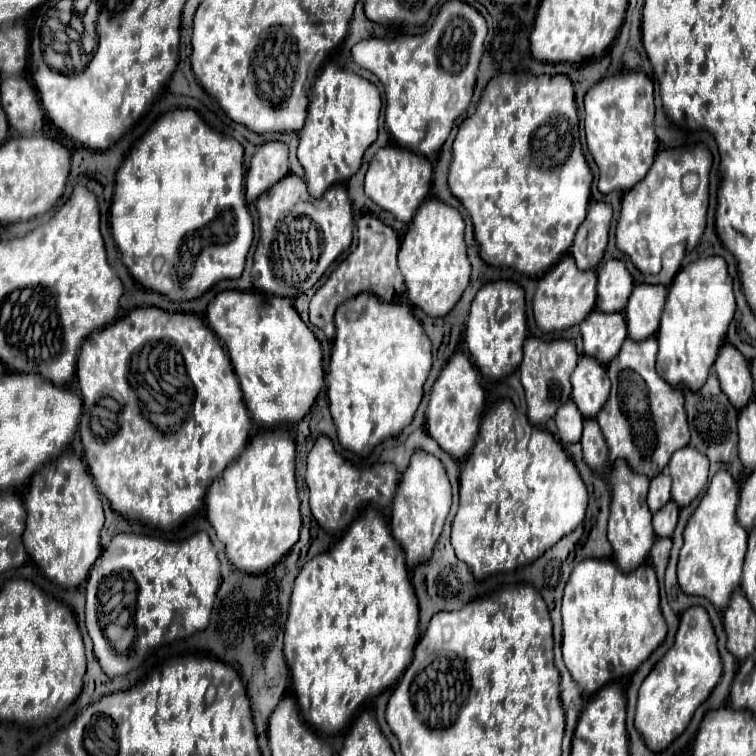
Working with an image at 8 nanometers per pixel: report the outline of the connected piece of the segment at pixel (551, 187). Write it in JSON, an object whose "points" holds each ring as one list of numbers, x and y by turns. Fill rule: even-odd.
{"points":[[503,73,497,75,489,81,485,87,479,109,475,111,473,117,465,119,459,125,459,133,453,143,453,163,449,171,449,189,451,195,457,197,463,207,469,211,473,227,475,227,475,241,479,245,479,255,487,265,493,267,511,267,527,277,537,277,545,273,549,267,553,267,559,259,563,259,565,253,569,253,573,245,573,237,577,233,577,227,583,223,587,207,589,207,589,197,591,197,591,169,585,161,585,155,581,151,581,141,579,141,579,119,577,119,577,107,575,107,575,95,573,95,573,83,565,75,555,75,551,79,547,77,533,77,533,75,517,75,517,73]]}

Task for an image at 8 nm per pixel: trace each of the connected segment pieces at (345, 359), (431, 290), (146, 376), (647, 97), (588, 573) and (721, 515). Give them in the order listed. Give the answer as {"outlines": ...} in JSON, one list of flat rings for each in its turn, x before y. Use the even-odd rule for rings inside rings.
{"outlines":[[[359,295,359,299,343,303,335,315,335,327,337,335,327,377,329,409,337,425,339,443,361,457,369,457,381,441,399,435,411,423,423,397,423,383,431,369,431,343,407,305,379,303,371,295]],[[427,199,427,203,419,207,419,215,415,215,415,223,409,223,401,239,399,269,405,279,407,297,429,317,445,317,469,285,471,265,463,231,465,223,457,209,439,199]],[[153,307,133,309,129,315,125,315,117,323,107,325,105,329,93,331,89,335,79,355,77,381,83,393,83,415,81,415,79,433,81,433,83,447,85,447,85,461,87,461,89,473,93,477,97,491,111,503,111,509,129,521,133,519,141,523,157,523,157,527,163,527,163,529,173,529,173,527,183,525,191,515,195,515,201,509,209,483,215,477,219,477,225,471,225,467,241,455,241,451,245,449,249,441,251,417,243,403,243,393,239,391,239,383,235,379,231,361,227,359,227,353,223,351,219,339,215,339,215,333,197,315,191,315,191,313,171,315,167,311,153,309]],[[617,73,593,85,585,95,585,137,589,153,599,169,597,189,607,195,611,191,629,191,639,183,653,165,659,141,653,129,655,103,651,79,637,73]],[[585,559,575,567,563,593,563,659,583,695,591,697,601,687,631,677,665,635,657,575,649,563,631,573,619,571,611,559]],[[719,471,705,497,701,499,697,511,691,515,685,527,685,543,679,555,677,581,683,593,709,599,717,609,725,609,733,591,741,583,741,567,745,557,747,531,737,523,735,511,739,503,739,487,727,471]]]}

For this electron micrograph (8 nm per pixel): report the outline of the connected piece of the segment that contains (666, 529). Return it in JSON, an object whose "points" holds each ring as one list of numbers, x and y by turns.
{"points":[[673,501,667,503,663,511,657,511,653,515,653,527,655,527,657,537,671,537,677,525,677,517,679,517,679,507]]}

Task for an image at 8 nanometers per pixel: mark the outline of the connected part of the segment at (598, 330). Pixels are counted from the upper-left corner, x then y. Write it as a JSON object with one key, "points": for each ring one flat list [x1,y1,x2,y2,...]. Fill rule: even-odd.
{"points":[[593,311,581,323,581,333,585,355,597,359,601,365,609,365,627,339,627,325,621,313]]}

